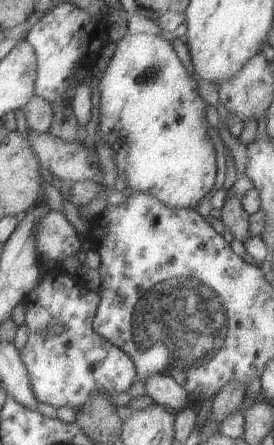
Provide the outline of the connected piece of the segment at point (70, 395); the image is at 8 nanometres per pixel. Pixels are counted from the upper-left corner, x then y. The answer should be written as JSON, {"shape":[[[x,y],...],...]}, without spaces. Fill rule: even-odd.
{"shape":[[[61,271],[44,274],[40,273],[36,287],[21,300],[23,325],[27,327],[28,335],[19,354],[34,397],[54,409],[68,407],[75,412],[94,393],[104,393],[111,398],[115,393],[127,392],[137,380],[133,361],[92,329],[91,323],[100,301],[99,291],[78,285]],[[54,325],[63,329],[60,333],[49,335],[48,330]]]}

